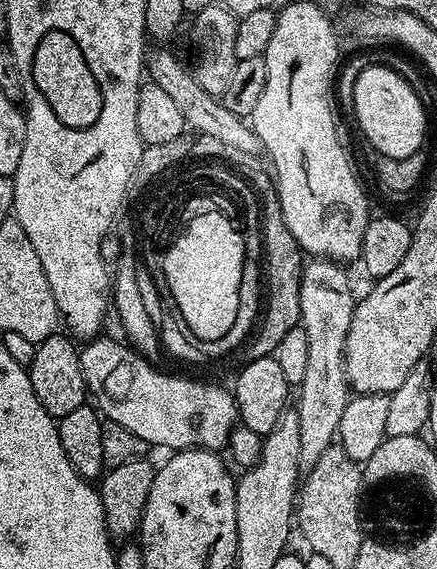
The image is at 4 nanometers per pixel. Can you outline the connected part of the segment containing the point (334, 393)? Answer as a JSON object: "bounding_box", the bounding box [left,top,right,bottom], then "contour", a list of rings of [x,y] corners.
{"bounding_box":[296,259,353,475],"contour":[[[316,259],[305,264],[301,275],[306,279],[306,285],[300,285],[304,293],[304,309],[300,315],[306,315],[306,322],[301,328],[307,333],[309,344],[309,363],[306,367],[305,378],[299,388],[298,407],[296,414],[299,419],[297,472],[306,475],[313,469],[318,459],[331,448],[326,437],[335,438],[336,427],[341,421],[342,411],[348,398],[347,381],[344,375],[344,343],[346,331],[350,327],[353,309],[344,295],[336,295],[328,291],[320,283],[328,283],[326,279],[332,277],[330,269],[335,262]]]}

